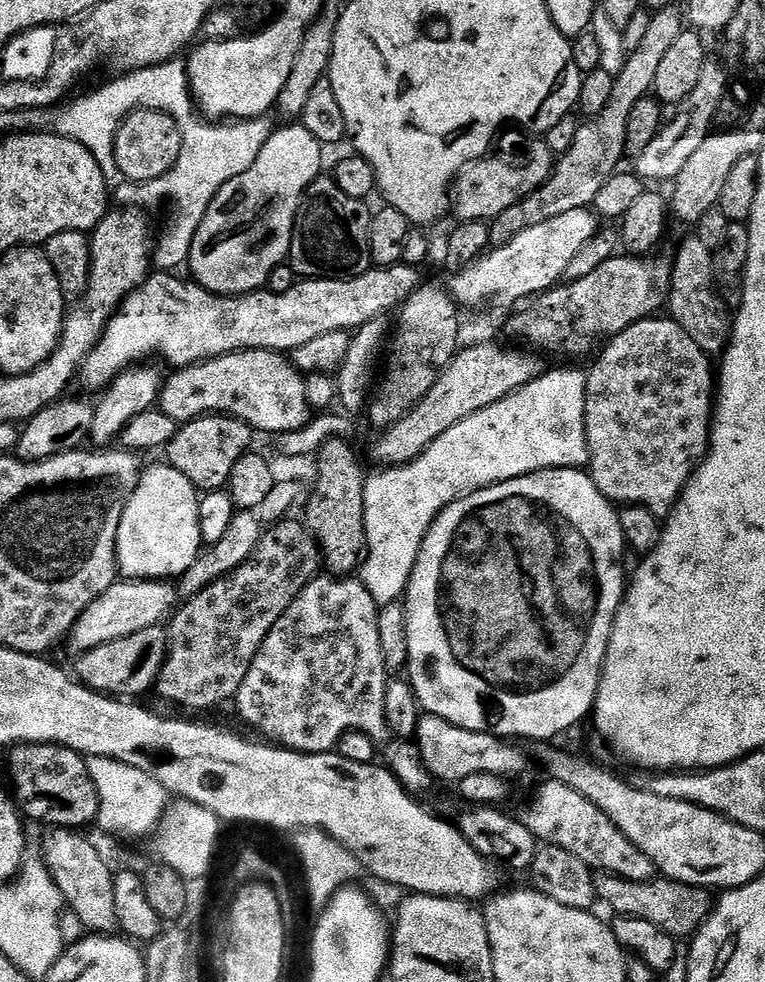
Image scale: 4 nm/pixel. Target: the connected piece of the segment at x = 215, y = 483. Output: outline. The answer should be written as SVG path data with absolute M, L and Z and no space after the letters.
M209 414L181 423L166 449L166 463L182 474L201 493L223 489L234 470L234 462L253 447L253 429L235 416Z

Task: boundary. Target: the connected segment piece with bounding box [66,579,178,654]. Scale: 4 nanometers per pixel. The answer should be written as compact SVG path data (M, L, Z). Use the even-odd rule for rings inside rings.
M121 579L112 584L106 594L90 602L86 610L82 610L78 622L74 622L72 631L66 637L67 643L72 643L73 653L79 654L94 650L98 646L106 646L106 642L118 642L118 638L138 634L138 630L154 628L167 621L177 604L178 588L175 583L163 580Z

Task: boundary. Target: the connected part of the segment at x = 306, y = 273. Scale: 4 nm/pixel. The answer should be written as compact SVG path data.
M321 174L316 177L313 184L304 192L304 199L300 201L300 208L296 212L296 221L294 222L294 230L292 231L292 250L290 253L290 265L297 272L297 277L311 278L313 280L339 280L349 276L361 276L362 273L373 267L372 255L370 254L370 226L374 215L373 209L368 209L369 205L365 201L358 198L350 198L350 194L346 194L342 190L342 186L338 186L338 182L331 175Z

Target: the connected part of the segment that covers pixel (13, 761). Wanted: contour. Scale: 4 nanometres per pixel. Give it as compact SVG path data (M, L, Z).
M18 744L8 754L8 768L16 783L14 800L29 821L73 830L84 830L95 821L99 814L98 792L80 753L57 744Z

